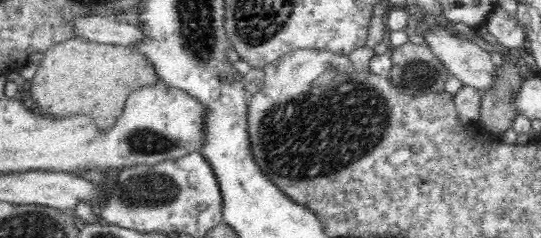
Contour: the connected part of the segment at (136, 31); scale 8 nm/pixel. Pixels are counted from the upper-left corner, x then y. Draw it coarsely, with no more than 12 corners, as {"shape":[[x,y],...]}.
{"shape":[[108,16],[71,21],[76,38],[135,48],[139,26]]}

